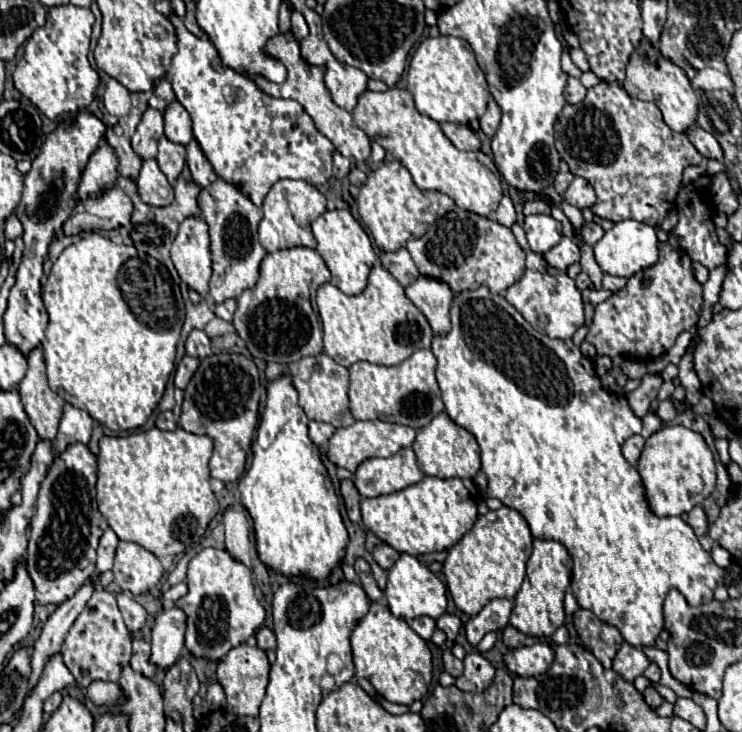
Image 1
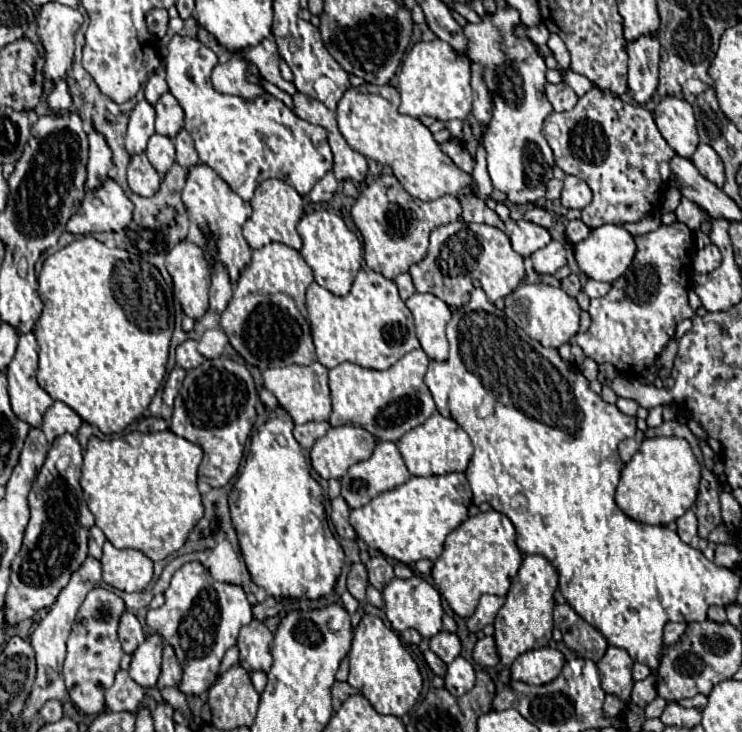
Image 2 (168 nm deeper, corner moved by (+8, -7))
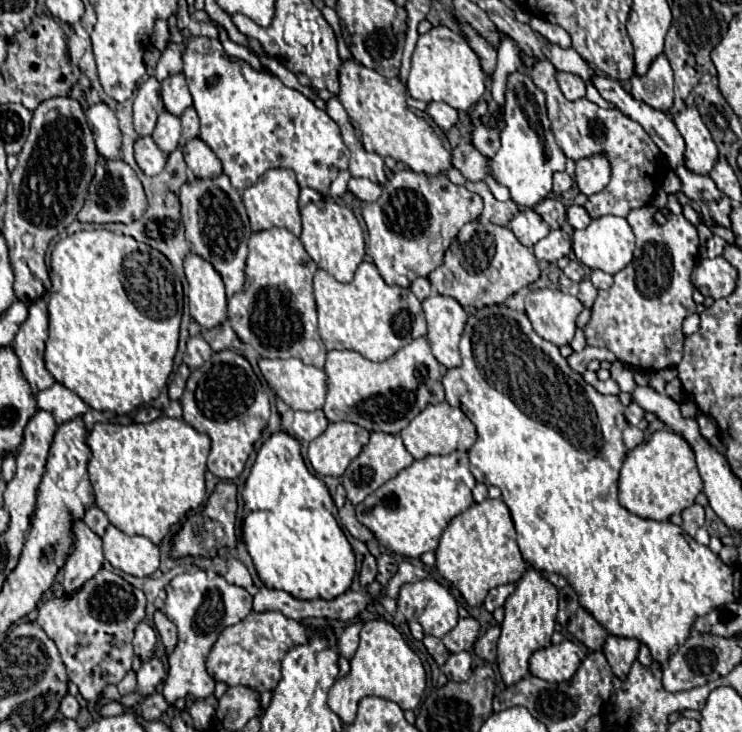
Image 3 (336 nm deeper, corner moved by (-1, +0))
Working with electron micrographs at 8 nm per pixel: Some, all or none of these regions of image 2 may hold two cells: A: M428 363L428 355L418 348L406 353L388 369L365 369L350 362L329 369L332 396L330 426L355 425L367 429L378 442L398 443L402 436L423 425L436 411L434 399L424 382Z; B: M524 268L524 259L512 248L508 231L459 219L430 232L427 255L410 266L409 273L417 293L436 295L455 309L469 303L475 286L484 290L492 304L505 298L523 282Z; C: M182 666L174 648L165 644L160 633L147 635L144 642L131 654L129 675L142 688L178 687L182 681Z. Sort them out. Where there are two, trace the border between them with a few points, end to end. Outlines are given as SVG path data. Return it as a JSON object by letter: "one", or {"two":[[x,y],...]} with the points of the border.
{"A":"one","B":"one","C":{"two":[[165,644],[161,653],[160,672],[156,679],[157,685]]}}

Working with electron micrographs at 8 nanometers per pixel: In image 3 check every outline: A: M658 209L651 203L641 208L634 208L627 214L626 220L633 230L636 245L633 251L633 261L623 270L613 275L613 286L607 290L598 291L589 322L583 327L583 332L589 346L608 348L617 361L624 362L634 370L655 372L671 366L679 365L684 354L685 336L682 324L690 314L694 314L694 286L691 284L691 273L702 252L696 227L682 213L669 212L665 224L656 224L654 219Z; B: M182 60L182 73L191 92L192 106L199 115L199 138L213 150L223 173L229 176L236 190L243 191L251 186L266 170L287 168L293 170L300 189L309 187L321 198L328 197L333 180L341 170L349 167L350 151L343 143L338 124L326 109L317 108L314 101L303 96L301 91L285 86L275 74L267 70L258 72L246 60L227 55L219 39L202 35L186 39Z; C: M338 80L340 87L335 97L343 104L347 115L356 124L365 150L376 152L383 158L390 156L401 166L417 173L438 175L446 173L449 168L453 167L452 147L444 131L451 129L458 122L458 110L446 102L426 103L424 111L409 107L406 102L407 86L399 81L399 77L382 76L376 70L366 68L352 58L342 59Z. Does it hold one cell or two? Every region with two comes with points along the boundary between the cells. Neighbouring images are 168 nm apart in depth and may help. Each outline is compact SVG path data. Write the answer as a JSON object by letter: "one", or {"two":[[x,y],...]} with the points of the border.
{"A":"one","B":"one","C":{"two":[[424,110],[429,118],[443,131]]}}

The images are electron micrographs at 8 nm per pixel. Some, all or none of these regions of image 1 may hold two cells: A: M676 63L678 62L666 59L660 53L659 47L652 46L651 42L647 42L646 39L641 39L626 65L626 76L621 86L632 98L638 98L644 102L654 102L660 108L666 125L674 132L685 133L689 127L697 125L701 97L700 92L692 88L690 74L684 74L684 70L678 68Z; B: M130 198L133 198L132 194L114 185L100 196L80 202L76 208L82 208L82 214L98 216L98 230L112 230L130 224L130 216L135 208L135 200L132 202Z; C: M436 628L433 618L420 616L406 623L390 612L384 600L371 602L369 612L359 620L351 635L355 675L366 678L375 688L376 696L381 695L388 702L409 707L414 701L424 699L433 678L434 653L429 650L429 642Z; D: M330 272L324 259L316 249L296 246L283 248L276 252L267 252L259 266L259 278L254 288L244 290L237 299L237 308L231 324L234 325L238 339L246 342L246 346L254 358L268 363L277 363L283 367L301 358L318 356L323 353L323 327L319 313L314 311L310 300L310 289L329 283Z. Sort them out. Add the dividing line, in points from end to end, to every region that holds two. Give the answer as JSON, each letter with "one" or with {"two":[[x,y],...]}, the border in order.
{"A":"one","B":"one","C":{"two":[[409,623],[418,634],[428,642]]},"D":"one"}

